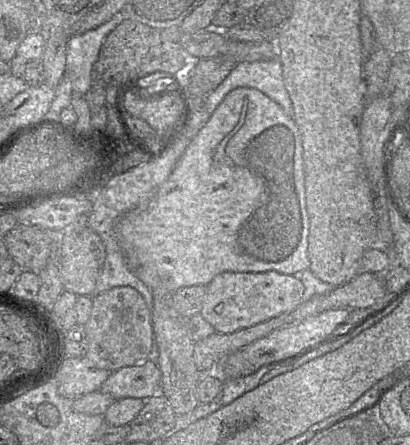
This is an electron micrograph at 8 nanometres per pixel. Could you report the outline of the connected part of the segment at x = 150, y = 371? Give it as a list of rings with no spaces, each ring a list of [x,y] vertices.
[[[150,359],[111,373],[98,391],[110,394],[115,400],[123,398],[149,399],[160,392],[161,370]]]

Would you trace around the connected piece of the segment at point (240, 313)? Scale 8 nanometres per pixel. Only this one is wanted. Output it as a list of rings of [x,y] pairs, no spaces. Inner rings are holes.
[[[276,271],[223,272],[207,285],[200,314],[216,332],[231,334],[295,310],[302,303],[303,294],[302,281],[293,275]]]

